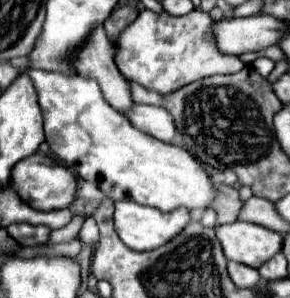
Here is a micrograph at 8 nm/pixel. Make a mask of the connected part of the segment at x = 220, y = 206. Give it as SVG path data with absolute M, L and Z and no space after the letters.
M219 185L217 197L211 204L211 208L217 211L217 223L219 225L235 223L241 207L243 201L239 199L238 191L231 186Z

